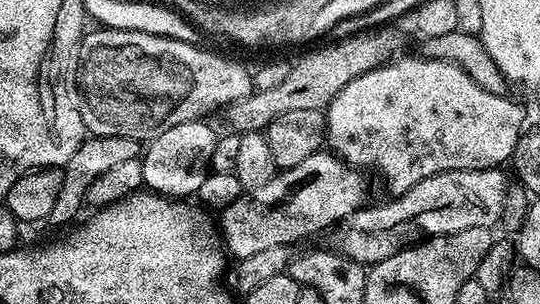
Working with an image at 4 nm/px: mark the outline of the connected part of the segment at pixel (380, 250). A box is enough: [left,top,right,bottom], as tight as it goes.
[337,167,509,265]

